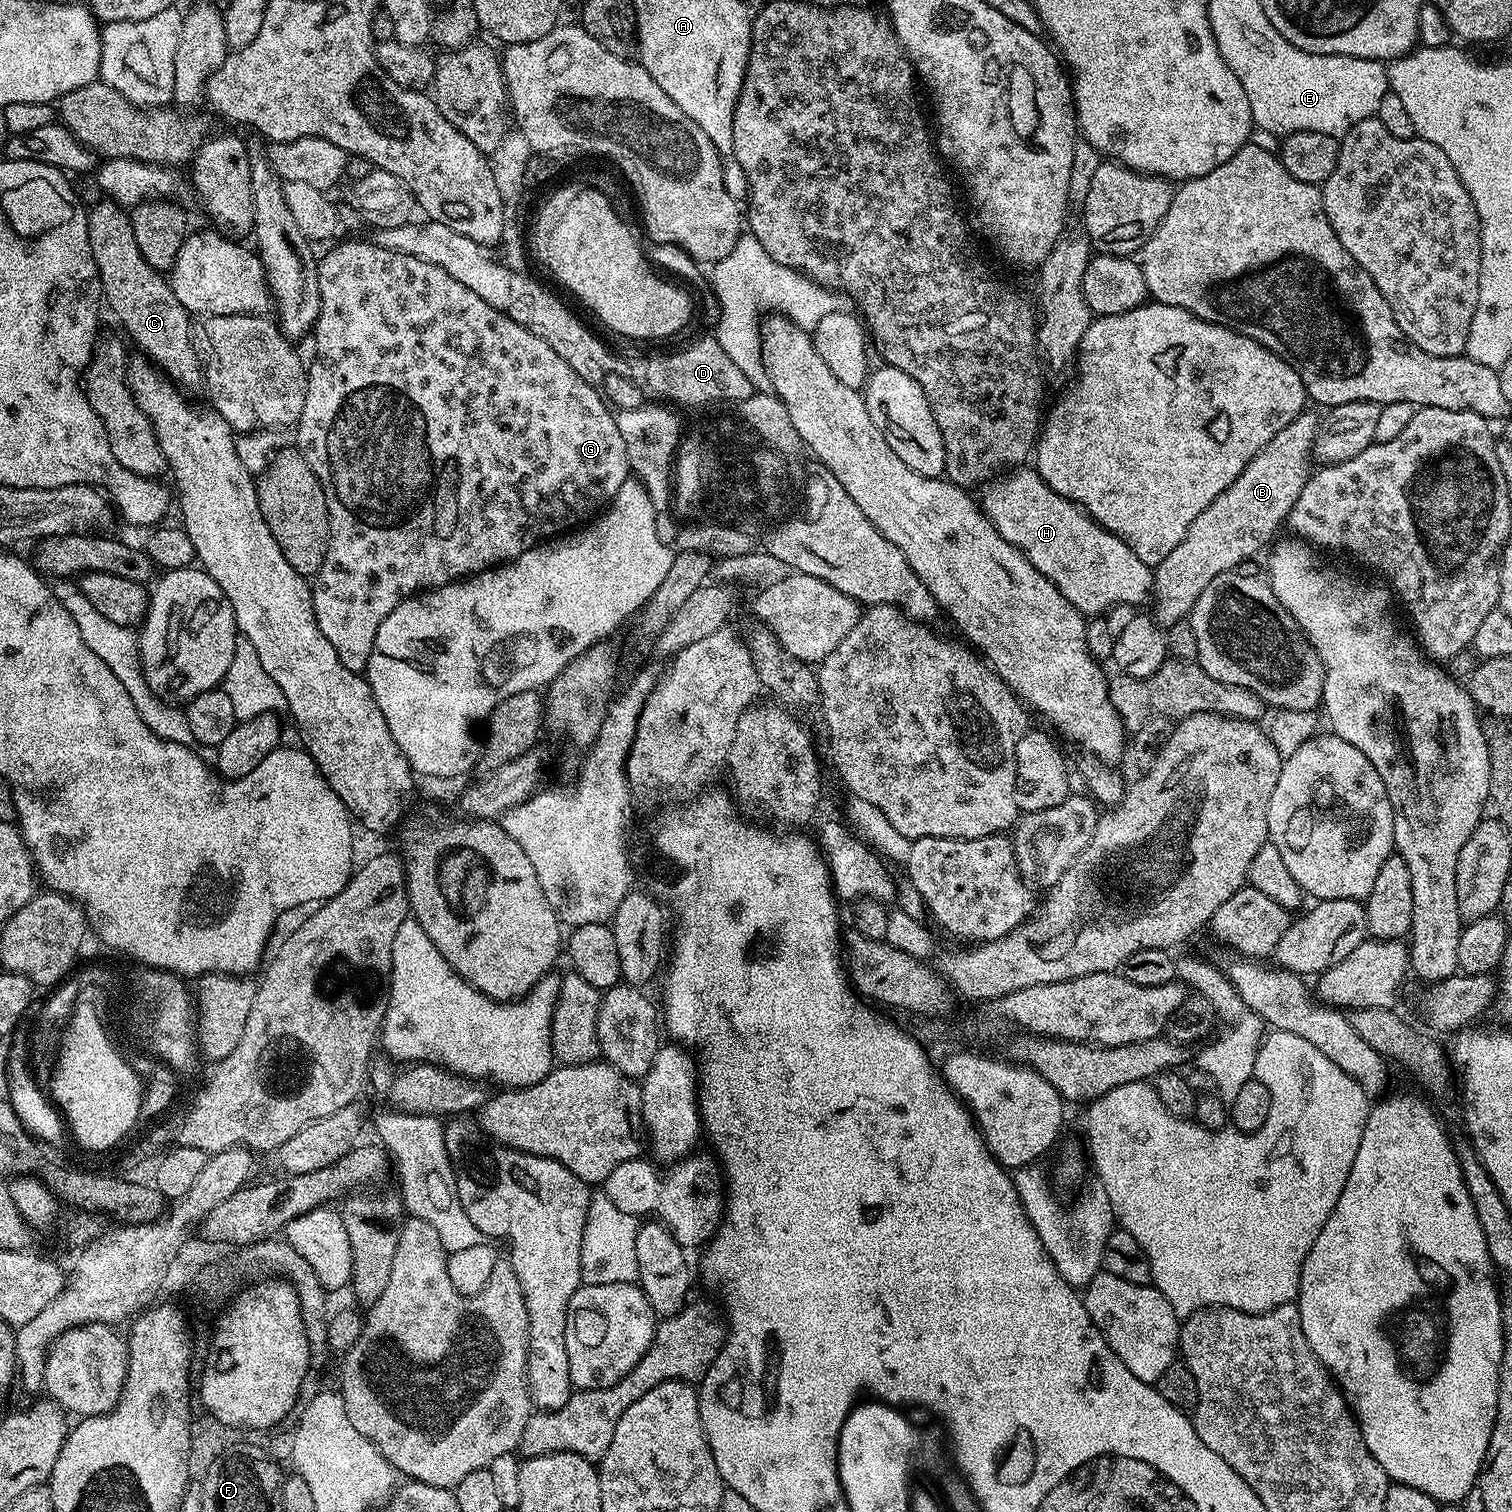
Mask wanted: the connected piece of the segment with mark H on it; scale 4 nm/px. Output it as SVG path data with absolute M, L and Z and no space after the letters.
M1035 467L1013 468L1003 476L989 480L983 485L981 492L984 493L978 496L978 503L984 517L994 526L994 530L998 530L998 534L1006 538L1006 542L1018 548L1034 566L1034 570L1045 576L1076 609L1084 613L1085 617L1099 617L1115 604L1144 604L1147 600L1149 603L1153 595L1154 575L1150 565L1142 562L1142 558L1138 558L1138 554L1134 554L1134 550L1130 550L1130 546L1126 546L1122 538L1103 528L1080 505L1050 490L1050 486L1046 486L1046 482L1038 475Z

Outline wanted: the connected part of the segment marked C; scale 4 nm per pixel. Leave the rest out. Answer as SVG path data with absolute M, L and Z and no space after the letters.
M111 198L101 201L88 212L88 241L107 311L109 308L120 319L128 331L127 339L132 339L173 384L184 390L198 387L202 384L202 369L192 345L193 321L189 312L174 298L171 283L142 258L134 240L131 215Z

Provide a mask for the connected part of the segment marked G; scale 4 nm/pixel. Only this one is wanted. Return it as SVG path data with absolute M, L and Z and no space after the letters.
M368 238L348 239L345 244L330 249L324 257L321 255L316 266L320 295L314 329L316 357L306 368L306 402L294 425L294 444L296 440L295 447L302 453L310 470L314 470L322 486L330 522L326 558L310 584L316 621L322 634L326 634L326 642L334 646L334 654L338 654L342 666L346 666L346 670L363 673L368 666L378 626L382 626L386 614L396 608L402 597L440 588L453 580L474 576L498 564L507 564L515 556L535 548L545 537L552 538L567 533L569 529L576 530L587 525L601 509L616 499L618 490L622 490L630 478L630 469L628 443L622 436L622 430L618 430L613 409L608 409L600 397L601 393L574 374L570 362L554 354L542 338L482 302L474 290L462 286L458 278L450 278L446 270L430 262L410 258L410 254L386 250Z

